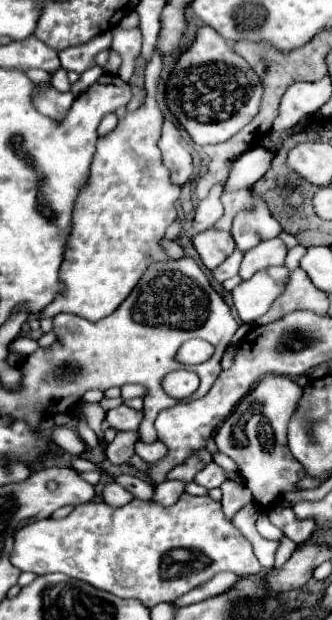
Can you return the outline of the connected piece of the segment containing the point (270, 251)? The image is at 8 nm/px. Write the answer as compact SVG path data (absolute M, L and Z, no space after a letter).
M278 238L262 240L258 246L244 252L238 276L242 280L248 280L248 278L252 278L254 272L258 272L266 266L282 266L284 258L286 258L286 246L282 240L278 240Z

